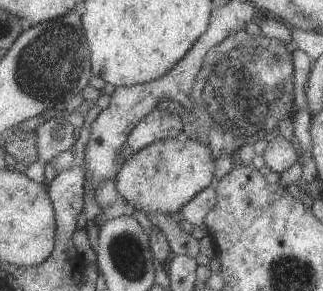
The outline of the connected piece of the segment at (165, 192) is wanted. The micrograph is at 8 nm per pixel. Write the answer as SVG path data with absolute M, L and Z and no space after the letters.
M191 137L158 140L131 153L119 168L116 187L142 219L148 214L176 213L200 191L215 184L215 161L209 147Z

